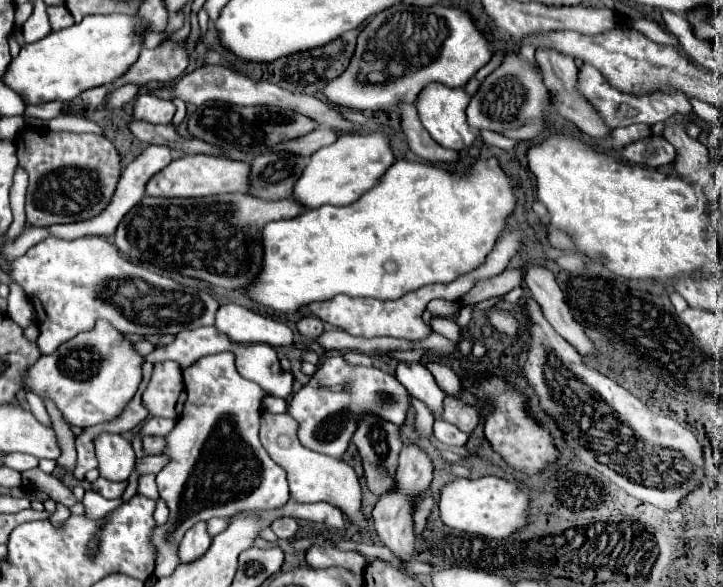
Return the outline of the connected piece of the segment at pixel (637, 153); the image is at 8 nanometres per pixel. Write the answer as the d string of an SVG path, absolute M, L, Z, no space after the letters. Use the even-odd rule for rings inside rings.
M645 137L639 141L629 143L623 149L623 159L629 163L639 163L639 165L667 165L675 157L675 147L665 139L665 137Z

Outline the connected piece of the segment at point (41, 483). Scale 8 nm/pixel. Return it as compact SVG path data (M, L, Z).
M33 469L33 471L23 473L23 485L47 493L53 501L63 503L65 507L71 507L71 505L77 503L77 500L73 497L73 493L71 493L69 487L65 487L57 477L43 473L41 469Z

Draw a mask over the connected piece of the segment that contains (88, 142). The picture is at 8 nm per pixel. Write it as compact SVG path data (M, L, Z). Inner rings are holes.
M25 129L17 137L17 157L19 165L29 173L25 199L27 223L39 227L95 217L111 199L121 173L121 159L113 143L107 137L93 133Z

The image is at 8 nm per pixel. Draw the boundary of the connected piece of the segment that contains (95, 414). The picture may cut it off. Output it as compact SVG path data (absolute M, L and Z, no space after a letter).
M99 321L99 325L95 325L93 331L79 333L75 339L63 343L55 353L39 357L25 371L23 385L17 391L15 399L25 401L25 395L29 391L33 391L41 399L51 399L71 425L83 429L89 425L103 423L107 419L115 419L123 411L123 407L129 403L129 399L135 395L135 391L141 383L141 363L143 363L143 357L133 349L133 345L117 329L113 329L105 321Z

